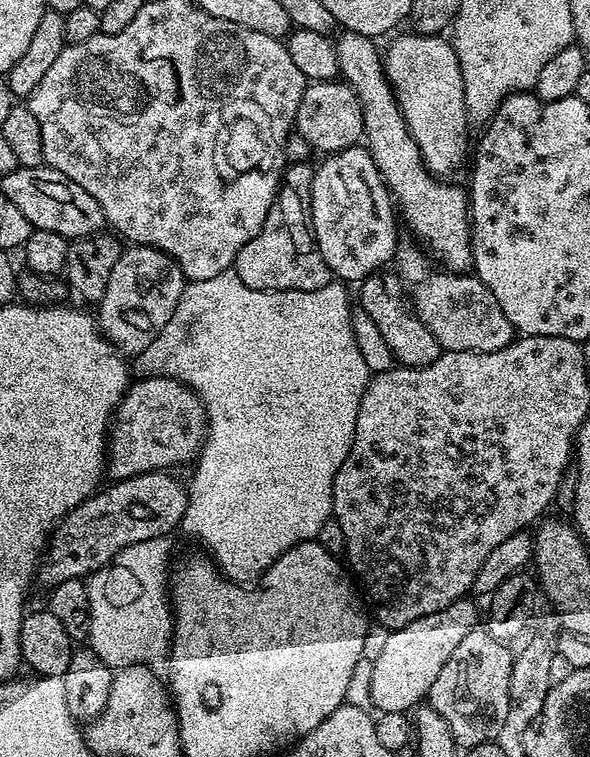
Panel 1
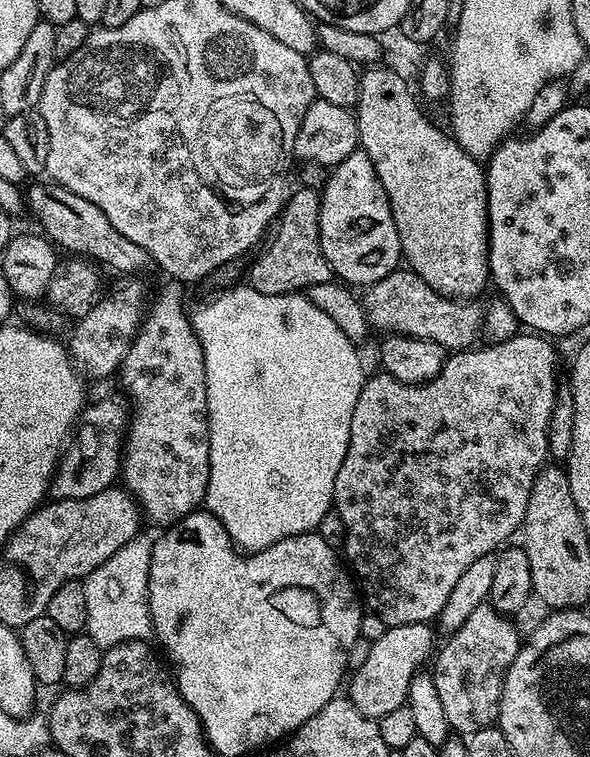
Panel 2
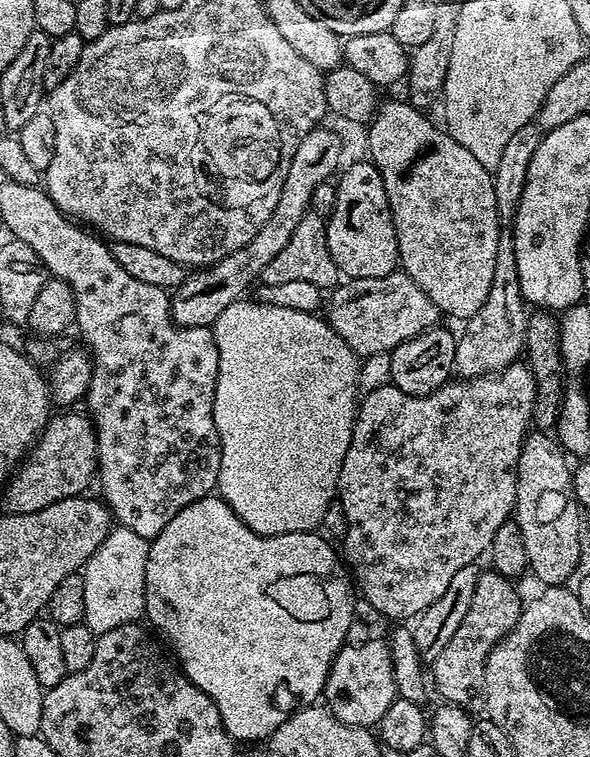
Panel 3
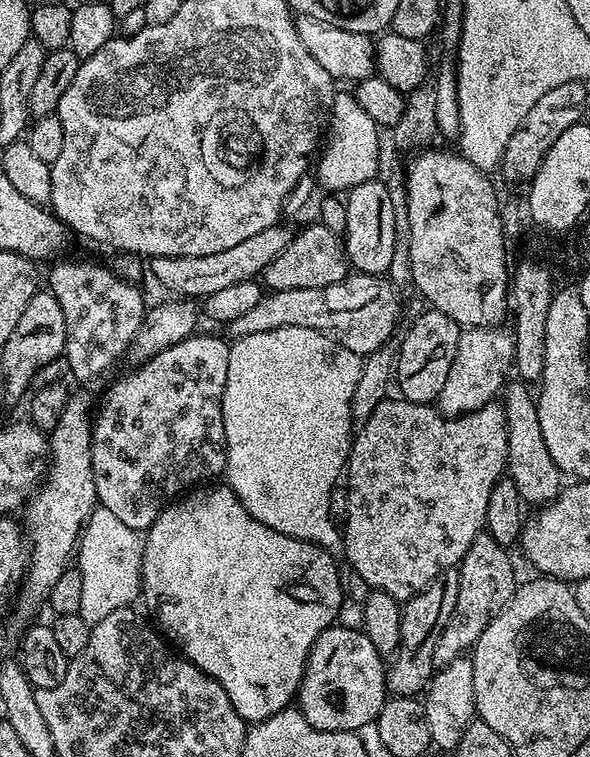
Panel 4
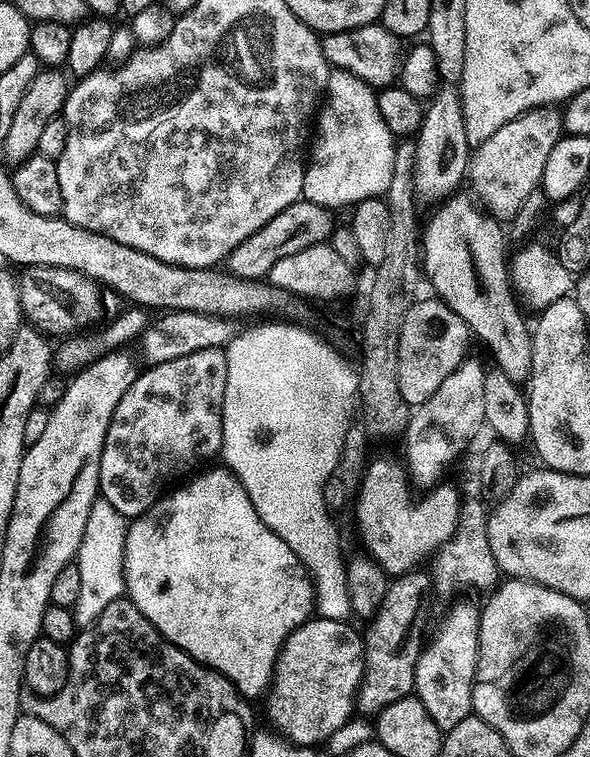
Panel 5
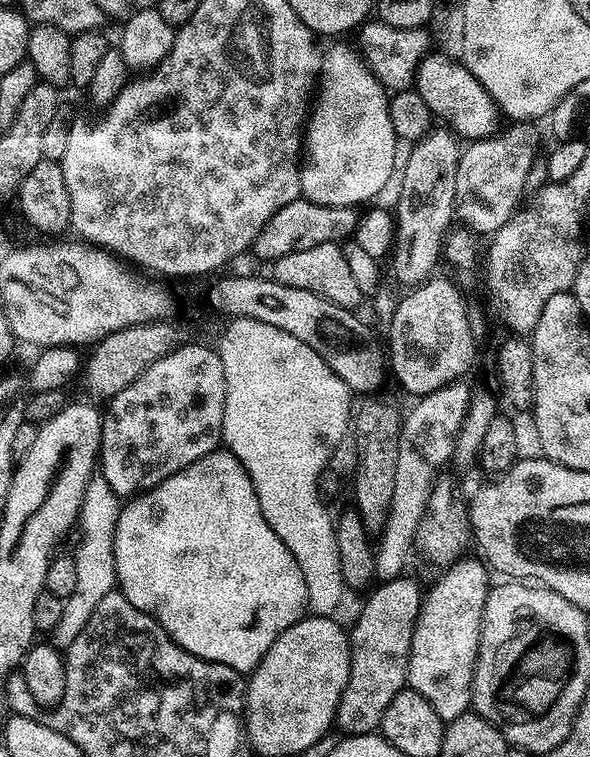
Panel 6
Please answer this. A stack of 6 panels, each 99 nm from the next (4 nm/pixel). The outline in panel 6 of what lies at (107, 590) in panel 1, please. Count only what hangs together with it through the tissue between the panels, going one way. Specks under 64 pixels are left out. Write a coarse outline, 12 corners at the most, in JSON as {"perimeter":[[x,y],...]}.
{"perimeter":[[103,476],[86,486],[74,549],[80,622],[117,587],[114,534],[122,507]]}

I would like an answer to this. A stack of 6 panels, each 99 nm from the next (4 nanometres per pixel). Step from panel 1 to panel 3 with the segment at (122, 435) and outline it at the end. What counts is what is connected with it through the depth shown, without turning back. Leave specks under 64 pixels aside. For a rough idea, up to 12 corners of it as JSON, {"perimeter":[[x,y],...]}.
{"perimeter":[[83,411],[53,415],[3,489],[8,512],[83,496],[98,476]]}

